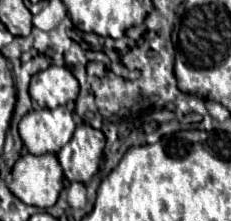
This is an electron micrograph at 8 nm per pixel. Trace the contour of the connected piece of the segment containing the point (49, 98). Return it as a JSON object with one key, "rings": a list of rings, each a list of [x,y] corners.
{"rings":[[[51,65],[45,71],[33,75],[29,93],[41,109],[57,109],[77,99],[79,83],[67,67]]]}

